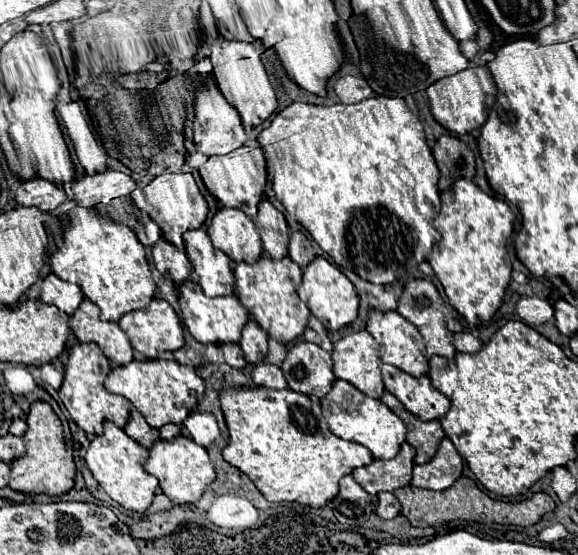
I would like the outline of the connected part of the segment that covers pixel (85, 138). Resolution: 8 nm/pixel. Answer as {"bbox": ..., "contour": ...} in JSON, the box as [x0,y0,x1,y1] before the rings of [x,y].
{"bbox":[57,101,107,173],"contour":[[[57,101],[57,111],[63,119],[67,135],[75,147],[79,163],[85,167],[85,173],[103,173],[107,171],[107,155],[99,149],[77,101]]]}

